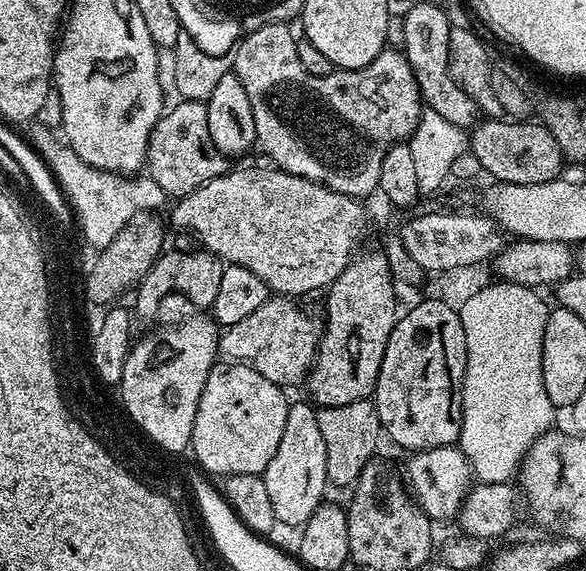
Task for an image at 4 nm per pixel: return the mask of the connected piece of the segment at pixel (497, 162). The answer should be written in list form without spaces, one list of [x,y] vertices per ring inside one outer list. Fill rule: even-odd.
[[[496,118],[483,119],[469,135],[469,149],[478,156],[487,175],[492,174],[494,180],[502,184],[542,184],[561,175],[563,152],[546,125],[536,120],[498,121]]]

